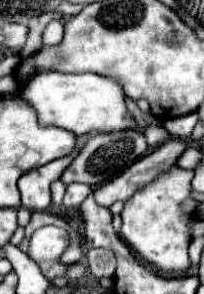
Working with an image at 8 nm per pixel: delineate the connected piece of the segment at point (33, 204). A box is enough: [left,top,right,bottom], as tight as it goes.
[18,134,94,212]

